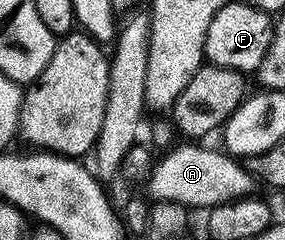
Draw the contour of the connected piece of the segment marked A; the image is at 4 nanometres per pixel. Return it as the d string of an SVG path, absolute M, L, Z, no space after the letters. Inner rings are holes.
M185 141L182 144L182 147L174 146L166 150L162 154L166 155L162 157L161 164L159 159L152 168L153 179L161 186L162 200L176 203L186 209L208 209L232 199L244 199L256 192L253 190L259 187L259 183L254 172L248 166L240 167L237 164L240 162L234 156L221 149L212 151L209 147L201 147L205 145L198 145L193 141Z

